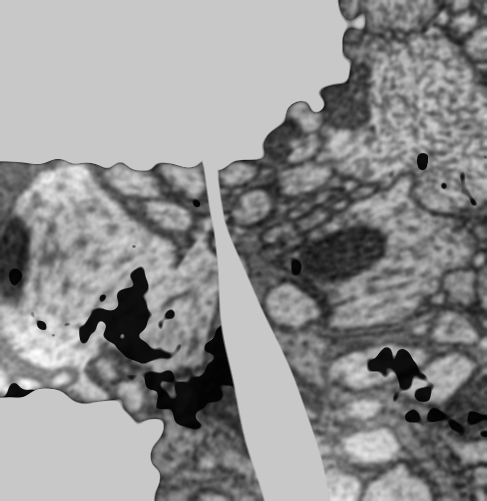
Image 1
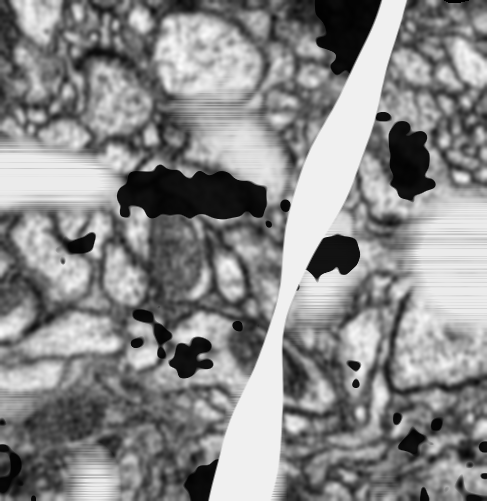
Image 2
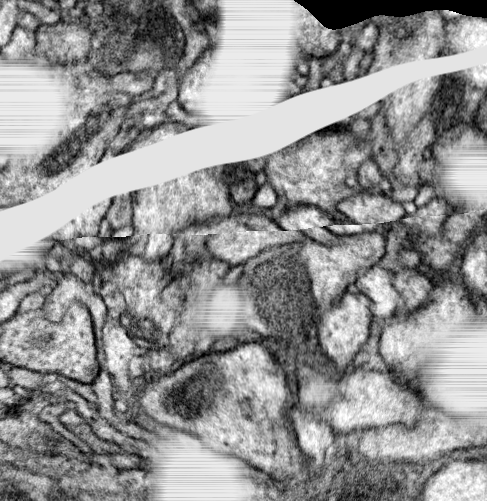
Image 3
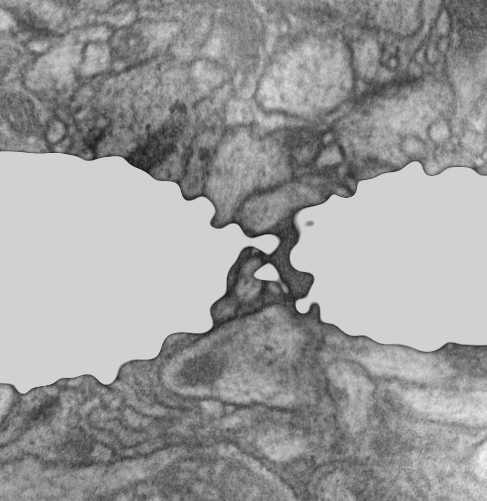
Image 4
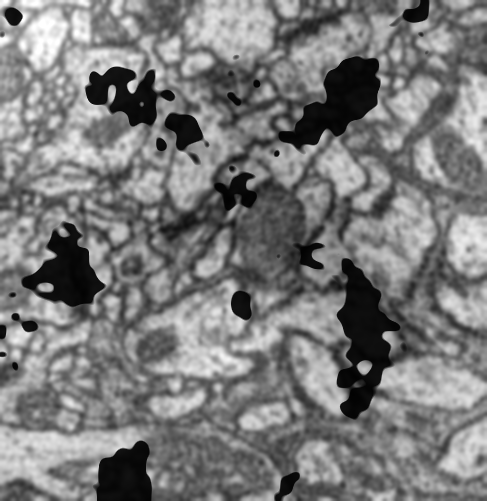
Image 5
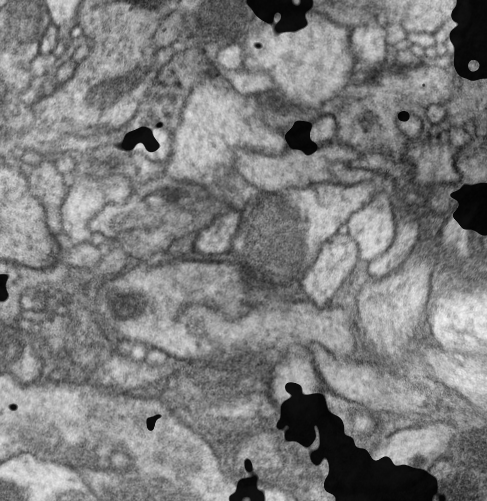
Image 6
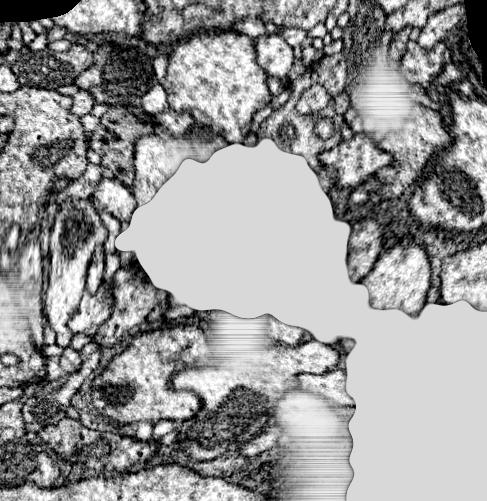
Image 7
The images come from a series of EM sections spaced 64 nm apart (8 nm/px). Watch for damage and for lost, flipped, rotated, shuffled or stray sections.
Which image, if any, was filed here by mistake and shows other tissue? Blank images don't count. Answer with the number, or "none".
1

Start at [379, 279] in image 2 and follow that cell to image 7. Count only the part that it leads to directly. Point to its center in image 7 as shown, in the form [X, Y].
[96, 273]

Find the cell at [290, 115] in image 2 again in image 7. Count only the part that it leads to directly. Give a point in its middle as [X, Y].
[156, 102]

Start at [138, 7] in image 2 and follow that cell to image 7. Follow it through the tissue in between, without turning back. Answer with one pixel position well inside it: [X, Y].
[275, 56]

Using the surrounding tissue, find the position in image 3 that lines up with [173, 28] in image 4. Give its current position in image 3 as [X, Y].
[93, 42]

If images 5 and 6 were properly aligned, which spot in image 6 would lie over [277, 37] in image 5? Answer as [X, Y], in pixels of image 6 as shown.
[350, 73]

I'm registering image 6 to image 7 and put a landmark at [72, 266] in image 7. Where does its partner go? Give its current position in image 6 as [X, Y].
[96, 186]

